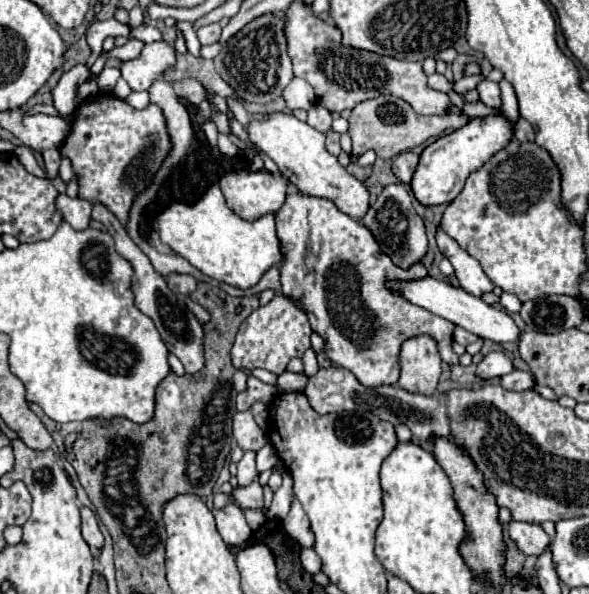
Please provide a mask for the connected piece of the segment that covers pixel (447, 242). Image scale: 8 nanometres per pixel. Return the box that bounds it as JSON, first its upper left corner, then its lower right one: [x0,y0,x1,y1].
[436,225,494,297]

